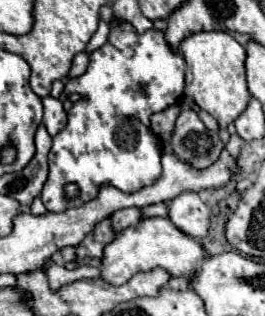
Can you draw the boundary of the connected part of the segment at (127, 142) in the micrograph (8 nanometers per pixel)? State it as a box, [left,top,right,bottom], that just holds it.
[41,19,185,213]

